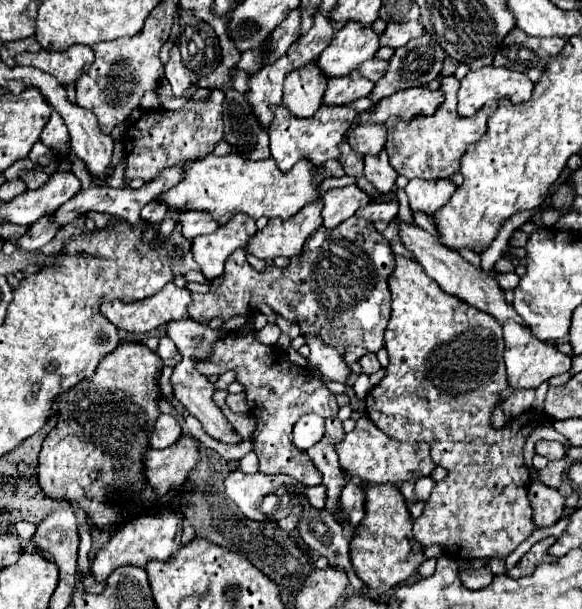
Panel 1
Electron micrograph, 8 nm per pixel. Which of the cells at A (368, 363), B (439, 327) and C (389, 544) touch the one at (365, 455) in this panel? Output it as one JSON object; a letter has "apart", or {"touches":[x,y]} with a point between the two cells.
{"A":"apart","B":{"touches":[401,441]},"C":{"touches":[381,484]}}

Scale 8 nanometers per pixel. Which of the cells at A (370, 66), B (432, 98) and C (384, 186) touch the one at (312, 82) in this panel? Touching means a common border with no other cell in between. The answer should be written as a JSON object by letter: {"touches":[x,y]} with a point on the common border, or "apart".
{"A":"apart","B":"apart","C":"apart"}

